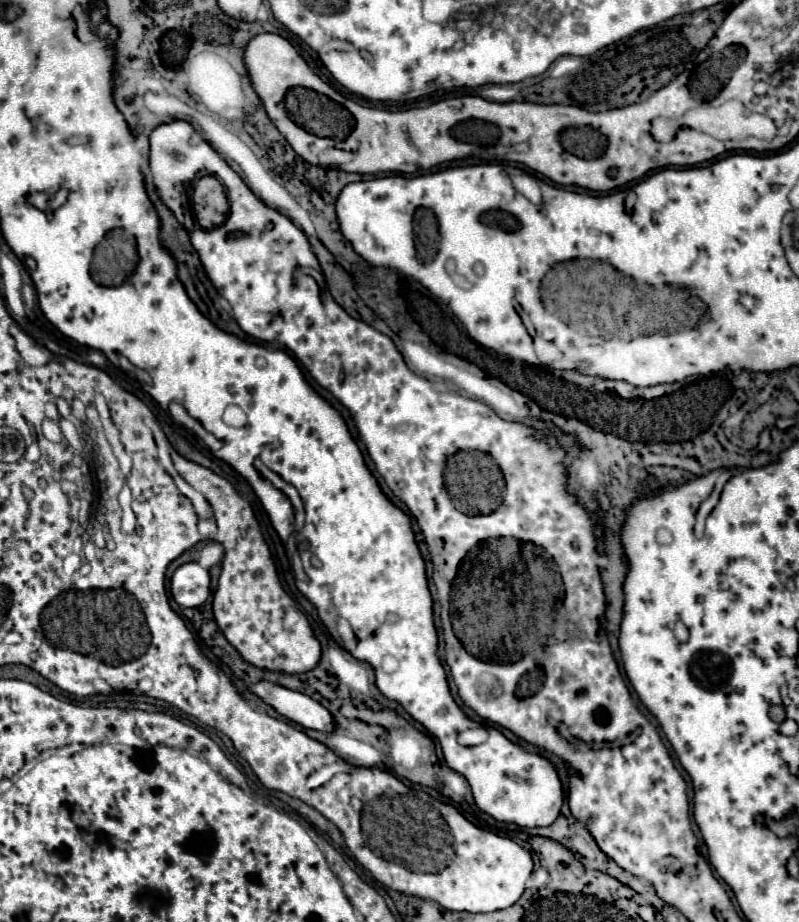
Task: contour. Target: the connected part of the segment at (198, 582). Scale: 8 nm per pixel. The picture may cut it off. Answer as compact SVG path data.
M186 563L176 569L170 581L170 593L182 607L198 607L210 597L210 573L198 563Z

